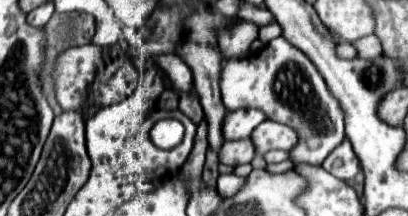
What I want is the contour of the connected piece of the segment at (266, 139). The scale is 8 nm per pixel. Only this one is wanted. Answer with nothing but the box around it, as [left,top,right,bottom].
[252,120,298,154]

